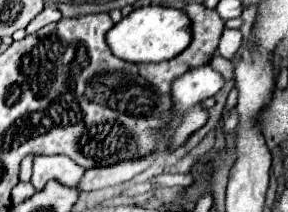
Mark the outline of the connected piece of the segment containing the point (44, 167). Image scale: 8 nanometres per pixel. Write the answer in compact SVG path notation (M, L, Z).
M42 155L34 157L34 173L30 183L36 191L42 191L48 181L58 181L66 187L72 187L78 183L78 177L82 177L84 169L80 165L74 165L68 157L62 155Z

